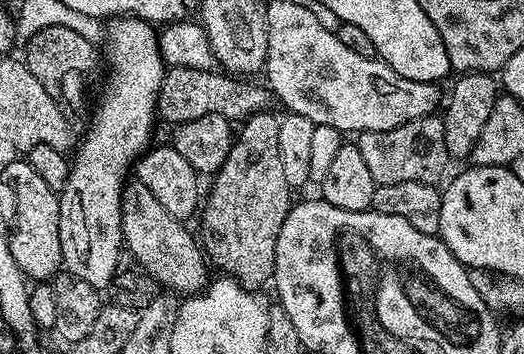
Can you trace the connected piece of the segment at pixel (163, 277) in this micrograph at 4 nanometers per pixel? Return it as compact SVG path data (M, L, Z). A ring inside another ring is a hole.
M133 180L126 185L121 195L121 223L125 237L123 246L128 257L136 260L158 287L177 296L192 296L200 294L209 285L210 267L195 234L193 239L192 232L185 227L188 225L171 216L142 182Z

